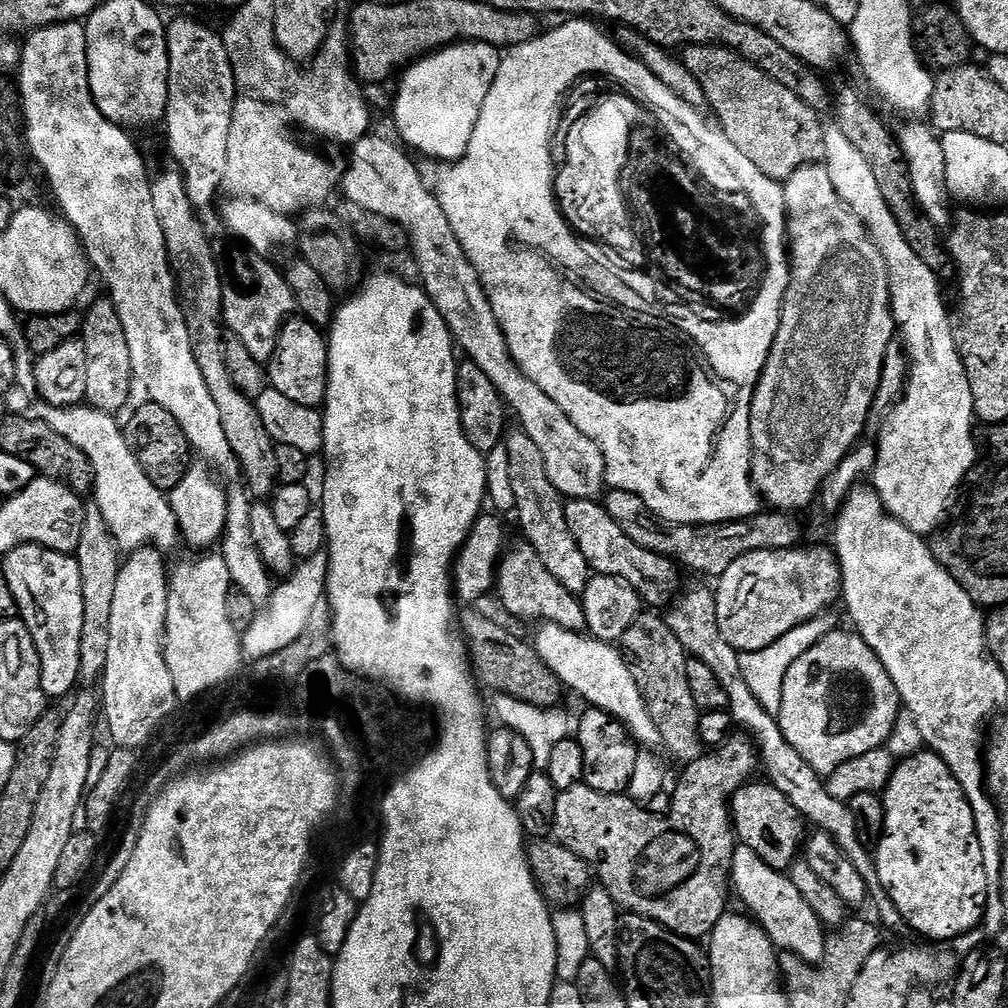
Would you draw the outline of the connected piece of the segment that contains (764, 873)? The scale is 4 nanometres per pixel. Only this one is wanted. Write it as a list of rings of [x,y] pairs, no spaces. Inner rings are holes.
[[[740,846],[732,853],[730,884],[748,906],[755,921],[772,939],[780,952],[792,952],[807,964],[819,964],[824,959],[826,929],[820,919],[806,906],[806,898],[798,894],[794,882],[783,871],[769,866],[754,850]]]

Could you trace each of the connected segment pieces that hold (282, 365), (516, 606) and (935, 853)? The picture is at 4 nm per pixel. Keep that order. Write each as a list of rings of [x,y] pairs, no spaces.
[[[303,318],[285,320],[266,371],[267,383],[278,390],[278,394],[286,394],[286,398],[290,398],[290,402],[298,402],[298,406],[319,409],[326,398],[328,385],[328,341],[325,333]]]
[[[519,542],[507,549],[501,559],[496,574],[495,591],[500,592],[500,600],[504,608],[512,616],[525,616],[532,620],[557,624],[571,632],[584,632],[587,629],[586,614],[581,597],[577,593],[566,590],[550,570],[542,563],[542,558],[526,542]]]
[[[925,750],[914,754],[910,758],[901,760],[896,765],[888,787],[882,793],[882,799],[884,801],[884,835],[880,837],[880,844],[875,850],[874,859],[878,870],[878,878],[882,882],[886,894],[892,899],[894,906],[902,914],[905,925],[909,929],[912,927],[918,935],[925,936],[928,940],[956,940],[959,936],[964,936],[967,932],[974,931],[976,927],[979,929],[990,899],[990,893],[988,893],[990,881],[988,879],[988,871],[984,865],[984,859],[982,858],[982,846],[978,842],[978,834],[974,826],[974,810],[970,806],[962,786],[958,786],[950,766],[946,766],[946,762],[942,762],[940,755],[931,750]]]

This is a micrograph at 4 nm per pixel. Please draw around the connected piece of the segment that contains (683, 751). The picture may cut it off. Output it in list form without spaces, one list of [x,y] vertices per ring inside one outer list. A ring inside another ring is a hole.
[[[641,614],[618,644],[630,666],[630,674],[634,674],[634,682],[638,682],[638,690],[642,690],[650,718],[654,718],[654,726],[658,726],[663,747],[668,747],[669,754],[687,766],[701,759],[706,752],[704,743],[700,741],[702,713],[694,702],[694,694],[690,694],[690,682],[686,678],[690,657],[682,642],[674,638],[674,630],[670,630],[667,619],[660,614],[652,615],[656,616]]]

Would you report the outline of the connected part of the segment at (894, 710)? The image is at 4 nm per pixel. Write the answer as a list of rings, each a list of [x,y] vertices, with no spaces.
[[[840,631],[826,634],[814,647],[806,650],[794,666],[790,666],[786,682],[782,682],[782,706],[778,717],[786,742],[790,742],[790,746],[794,746],[794,750],[798,750],[798,754],[802,754],[802,758],[825,778],[838,770],[842,762],[850,762],[852,758],[870,754],[870,750],[885,747],[902,711],[898,690],[894,682],[890,682],[890,674],[886,674],[886,666],[882,666],[878,654],[874,654],[855,631]]]

